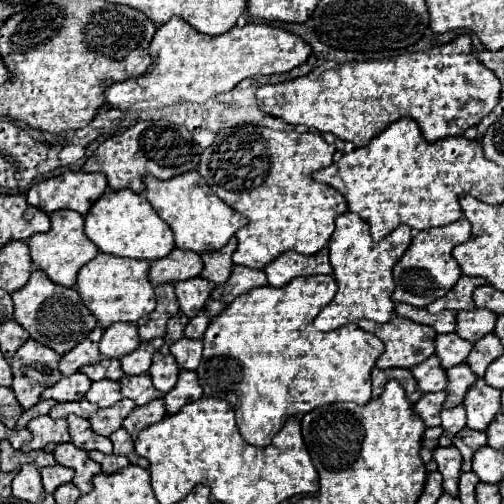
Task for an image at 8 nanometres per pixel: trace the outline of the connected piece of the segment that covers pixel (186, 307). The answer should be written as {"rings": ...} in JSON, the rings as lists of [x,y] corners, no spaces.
{"rings":[[[201,276],[177,282],[175,294],[177,294],[177,300],[179,300],[181,312],[185,312],[189,318],[197,316],[197,312],[201,312],[201,308],[205,306],[213,288],[215,288],[215,284],[201,278]]]}

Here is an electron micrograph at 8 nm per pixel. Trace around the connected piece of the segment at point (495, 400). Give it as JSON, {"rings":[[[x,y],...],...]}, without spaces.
{"rings":[[[479,378],[465,394],[463,406],[467,412],[467,426],[471,430],[487,430],[493,416],[501,410],[499,402],[501,390],[491,388],[483,378]]]}

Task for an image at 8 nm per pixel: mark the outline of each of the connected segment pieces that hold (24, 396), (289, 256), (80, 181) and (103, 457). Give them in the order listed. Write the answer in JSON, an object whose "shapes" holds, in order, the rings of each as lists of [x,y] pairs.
{"shapes":[[[[31,338],[11,358],[13,368],[11,388],[23,408],[35,406],[39,402],[41,392],[61,378],[61,372],[57,368],[59,360],[61,354],[43,344],[37,344]]],[[[327,248],[319,250],[313,256],[297,254],[297,252],[283,252],[273,262],[265,266],[265,274],[271,286],[285,286],[295,276],[313,276],[313,274],[331,274],[329,252]]],[[[63,172],[55,178],[33,184],[27,192],[27,202],[39,210],[45,210],[47,214],[61,208],[87,214],[105,188],[107,176],[101,172]]],[[[89,452],[89,456],[101,464],[101,470],[105,474],[113,474],[125,466],[129,466],[129,460],[125,456],[115,456],[115,454],[101,454],[101,452]]]]}

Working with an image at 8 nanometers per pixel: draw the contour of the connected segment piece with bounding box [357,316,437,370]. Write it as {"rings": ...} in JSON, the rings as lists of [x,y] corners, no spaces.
{"rings":[[[393,316],[385,324],[377,324],[371,320],[359,320],[359,328],[375,334],[383,344],[385,352],[377,358],[377,368],[413,368],[427,360],[435,348],[433,328],[425,324],[417,324],[409,318]]]}

